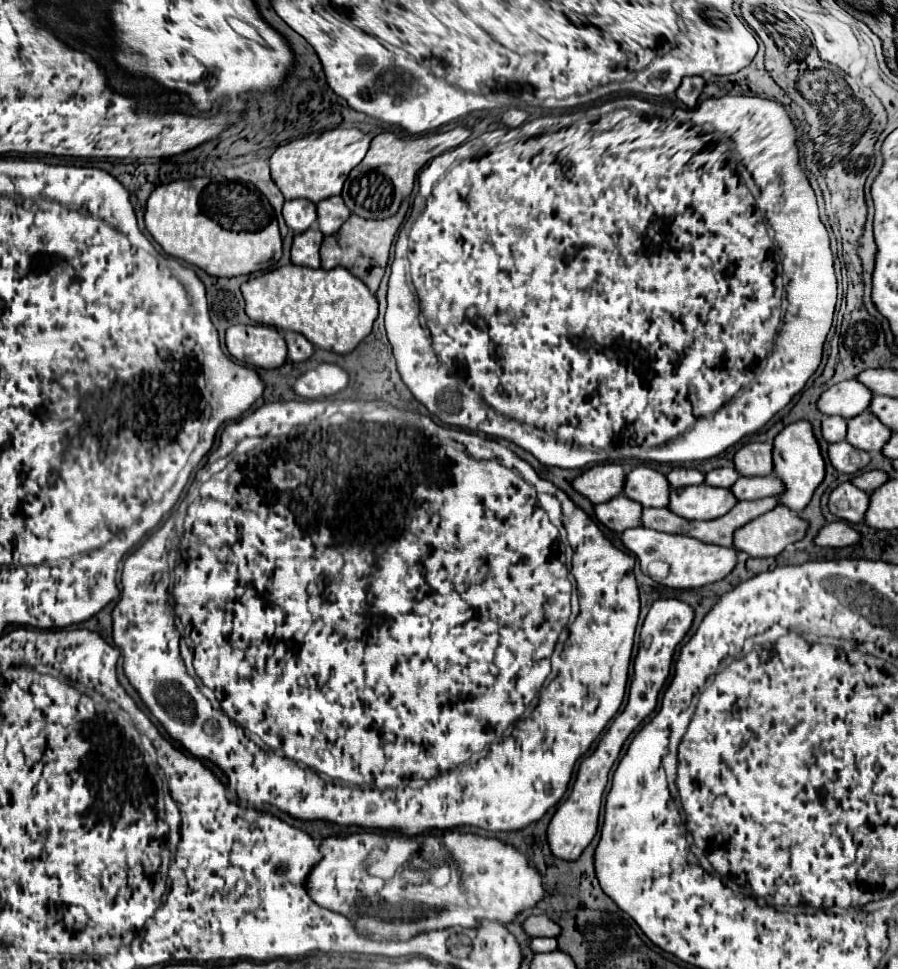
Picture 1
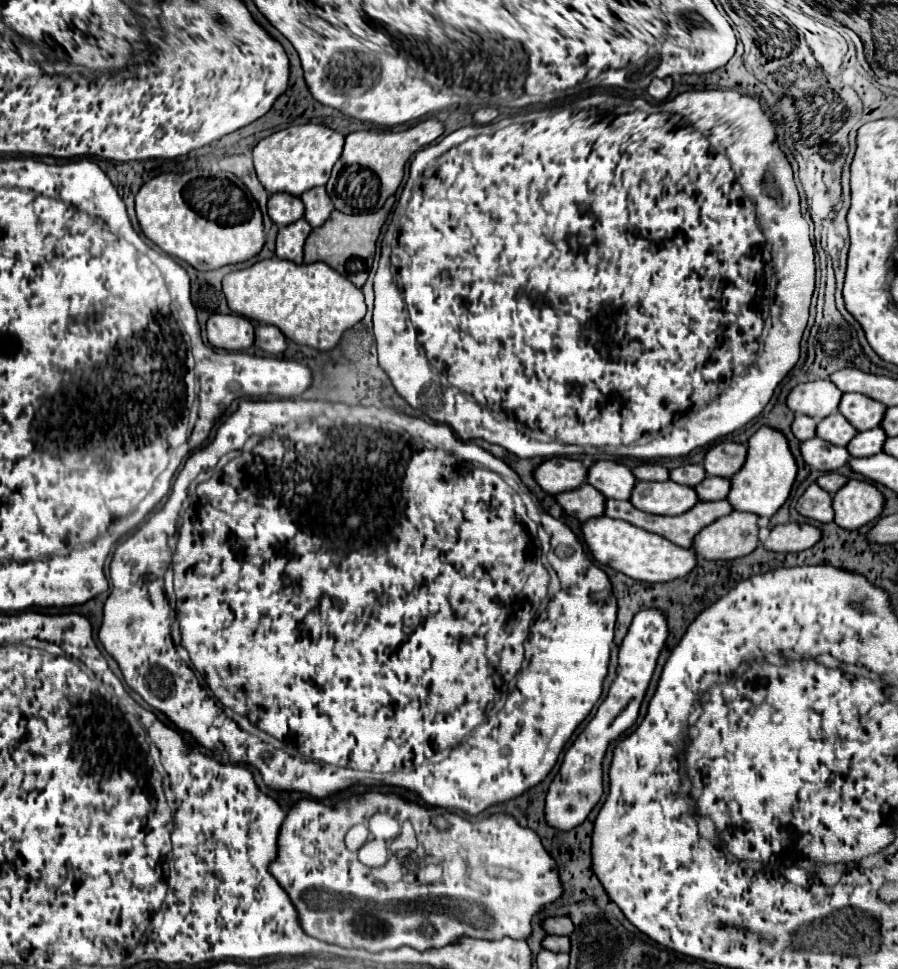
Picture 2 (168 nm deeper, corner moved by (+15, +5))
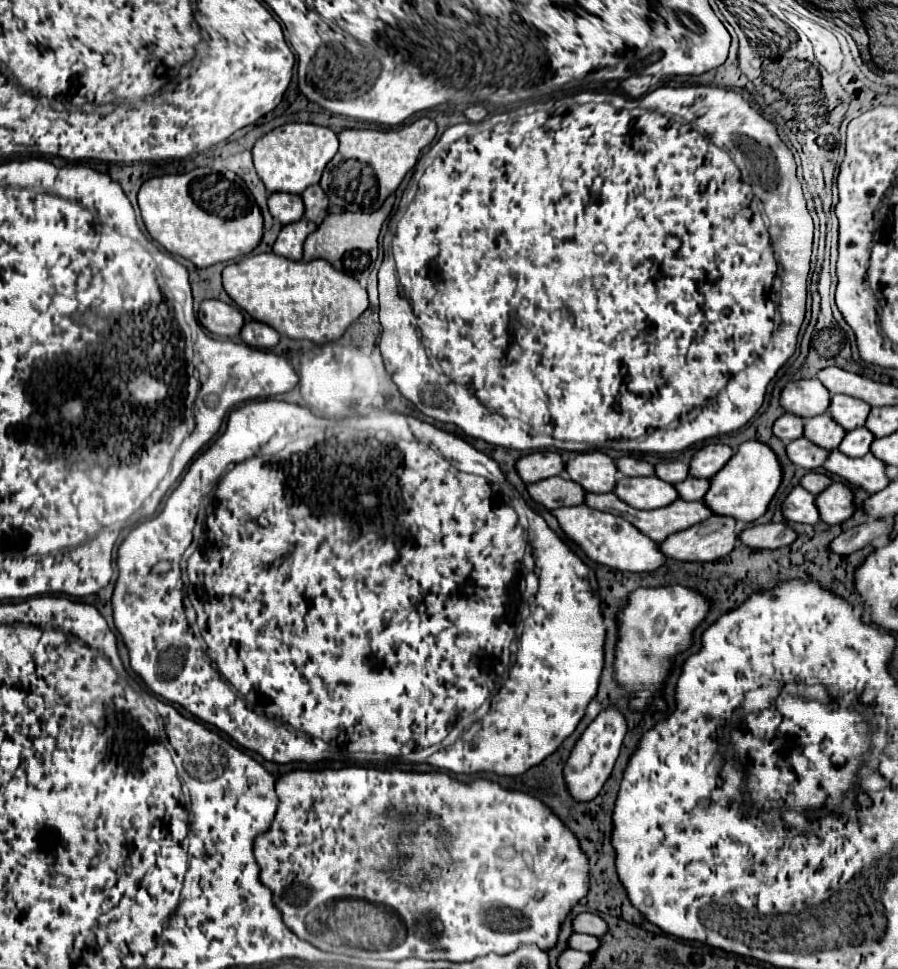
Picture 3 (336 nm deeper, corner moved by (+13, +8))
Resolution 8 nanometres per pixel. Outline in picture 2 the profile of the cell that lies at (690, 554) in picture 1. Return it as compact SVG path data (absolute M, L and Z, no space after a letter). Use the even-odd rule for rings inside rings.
M602 516L600 520L588 520L582 526L584 540L592 552L592 556L600 564L608 564L614 570L642 582L672 582L676 578L688 576L698 566L698 556L694 550L680 548L678 544L672 544L666 538L660 538L654 532L648 532L644 528L632 526L624 520L614 520L608 516Z

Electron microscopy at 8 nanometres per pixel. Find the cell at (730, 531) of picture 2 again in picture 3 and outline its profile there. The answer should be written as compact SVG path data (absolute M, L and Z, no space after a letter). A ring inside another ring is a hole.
M712 515L690 529L672 533L658 545L666 557L676 561L714 561L728 555L736 541L734 519Z

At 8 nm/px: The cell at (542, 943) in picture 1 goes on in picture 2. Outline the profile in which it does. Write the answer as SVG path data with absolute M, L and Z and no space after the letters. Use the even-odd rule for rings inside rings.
M544 936L542 948L552 952L570 952L570 938L568 936Z

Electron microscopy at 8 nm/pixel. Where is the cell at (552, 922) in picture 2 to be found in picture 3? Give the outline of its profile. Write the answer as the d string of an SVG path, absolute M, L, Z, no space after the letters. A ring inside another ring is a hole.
M586 911L586 913L580 913L578 917L574 917L574 931L602 937L604 933L608 933L608 923L598 913Z

